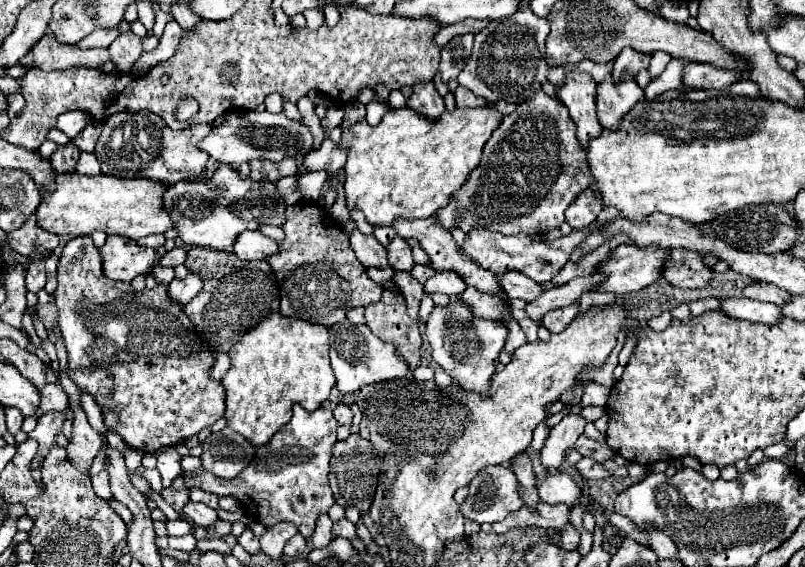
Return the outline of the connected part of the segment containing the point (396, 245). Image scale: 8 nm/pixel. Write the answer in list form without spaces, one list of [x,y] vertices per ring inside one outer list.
[[[394,237],[392,243],[386,249],[388,249],[388,261],[390,261],[392,269],[396,269],[396,271],[410,271],[414,267],[412,249],[402,237]]]

